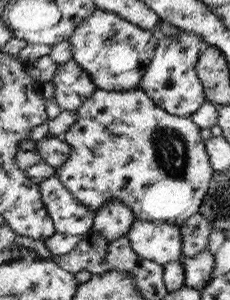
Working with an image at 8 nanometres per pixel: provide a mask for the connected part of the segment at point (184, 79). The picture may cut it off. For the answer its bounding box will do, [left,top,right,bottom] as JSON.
[141,30,209,118]

